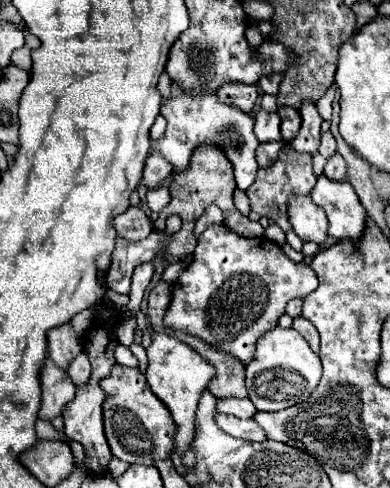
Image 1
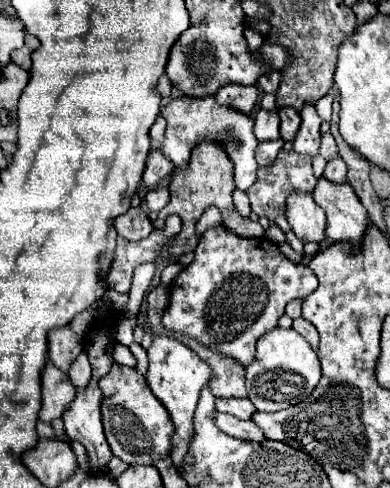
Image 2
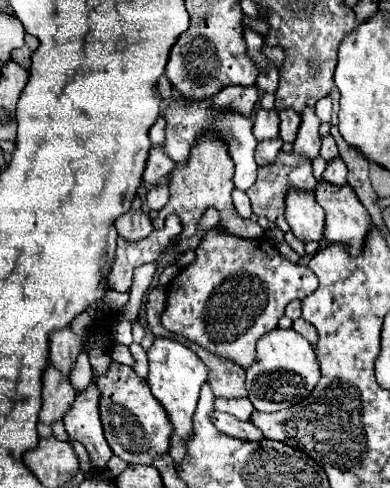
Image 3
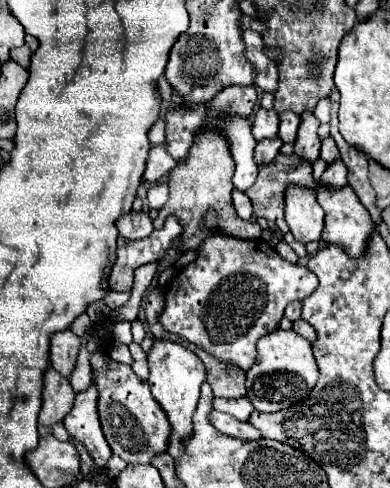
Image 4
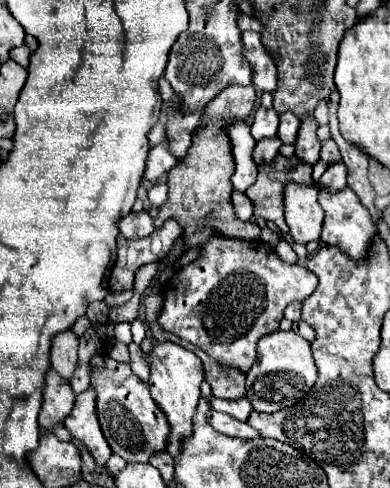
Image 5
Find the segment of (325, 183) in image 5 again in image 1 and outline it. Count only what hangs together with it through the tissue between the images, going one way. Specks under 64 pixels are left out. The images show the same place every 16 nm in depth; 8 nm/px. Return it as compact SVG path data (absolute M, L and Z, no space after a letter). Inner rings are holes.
M340 154L332 156L332 158L326 162L324 176L326 176L328 180L336 180L336 182L344 182L344 180L346 180L346 162L342 160Z

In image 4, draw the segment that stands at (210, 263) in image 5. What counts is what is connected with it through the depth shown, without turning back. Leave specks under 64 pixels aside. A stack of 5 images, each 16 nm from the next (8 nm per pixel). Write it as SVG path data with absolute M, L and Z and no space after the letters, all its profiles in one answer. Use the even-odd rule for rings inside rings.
M212 232L204 244L200 244L198 258L186 268L180 268L174 278L164 286L164 310L160 314L160 324L164 330L178 334L180 338L200 346L210 356L224 364L248 370L256 360L256 342L278 328L284 316L284 308L294 300L308 298L318 286L318 278L306 266L290 264L282 260L276 250L264 240L240 240Z

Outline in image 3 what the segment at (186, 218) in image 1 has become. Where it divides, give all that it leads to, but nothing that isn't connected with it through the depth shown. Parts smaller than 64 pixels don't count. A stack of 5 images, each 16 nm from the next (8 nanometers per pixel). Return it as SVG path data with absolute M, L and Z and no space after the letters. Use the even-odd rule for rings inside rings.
M202 136L200 140L196 140L196 144L190 150L190 156L188 156L186 164L180 164L170 172L170 182L168 182L170 200L158 212L158 218L154 220L154 228L162 228L166 216L170 216L170 214L176 214L180 218L184 230L180 234L180 242L178 242L176 252L188 252L188 250L194 250L200 244L200 240L204 238L204 232L198 230L198 222L208 208L218 210L218 214L220 214L220 224L218 226L224 232L228 232L232 236L248 238L248 240L254 240L254 238L262 236L264 230L260 228L258 222L242 220L236 214L236 210L232 206L232 196L230 196L232 190L234 190L232 176L234 176L234 164L232 164L232 158L228 156L228 148L224 148L224 142L220 140L220 136Z

